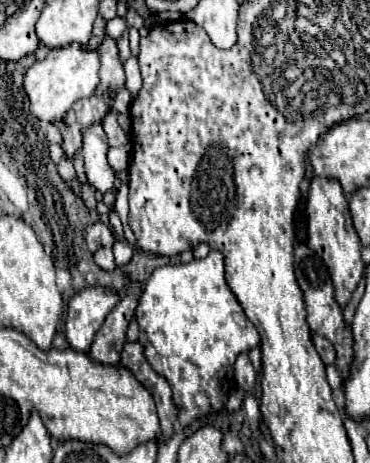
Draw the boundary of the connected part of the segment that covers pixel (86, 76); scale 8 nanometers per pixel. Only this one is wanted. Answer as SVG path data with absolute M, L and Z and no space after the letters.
M67 45L63 49L51 49L43 61L35 61L23 79L23 91L29 99L29 115L43 121L59 121L71 105L81 99L93 95L99 83L99 53L85 51L79 45Z

